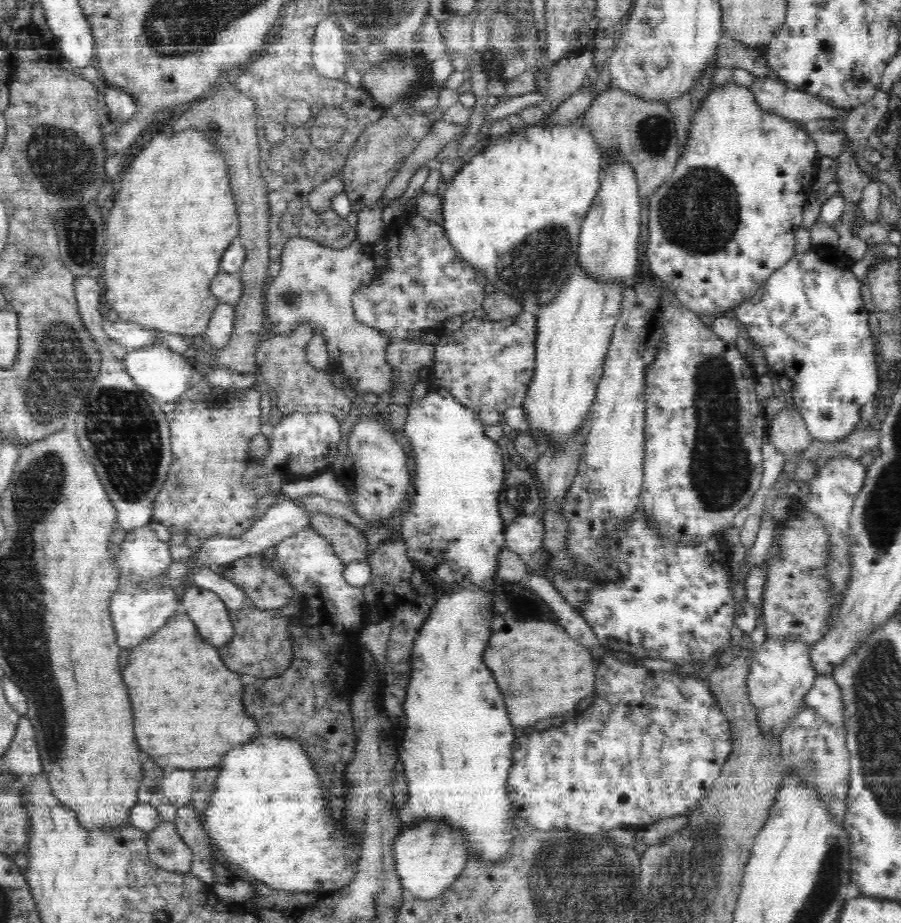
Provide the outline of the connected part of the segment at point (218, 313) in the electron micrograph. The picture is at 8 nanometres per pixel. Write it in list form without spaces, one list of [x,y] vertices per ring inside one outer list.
[[[218,303],[204,332],[207,347],[221,349],[226,346],[234,328],[235,307],[232,304]]]

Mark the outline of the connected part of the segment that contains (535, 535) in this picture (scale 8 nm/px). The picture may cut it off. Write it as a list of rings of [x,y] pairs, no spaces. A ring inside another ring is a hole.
[[[540,512],[520,515],[510,526],[506,526],[504,538],[505,546],[525,558],[542,548],[546,527]]]

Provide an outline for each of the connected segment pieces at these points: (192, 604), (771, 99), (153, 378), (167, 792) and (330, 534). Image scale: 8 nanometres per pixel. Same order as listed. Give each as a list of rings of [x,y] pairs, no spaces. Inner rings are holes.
[[[189,585],[184,592],[181,613],[193,620],[207,642],[224,647],[233,638],[233,624],[227,604],[208,588]]]
[[[756,77],[751,85],[752,95],[756,103],[760,104],[760,109],[788,118],[788,121],[812,126],[819,118],[833,120],[834,116],[838,116],[837,108],[812,94],[782,83],[779,78]]]
[[[152,345],[129,350],[123,358],[125,369],[133,382],[151,394],[159,403],[181,401],[192,387],[192,368],[186,356],[174,353],[166,346]]]
[[[167,769],[159,782],[160,795],[177,807],[188,805],[193,793],[193,780],[195,769]]]
[[[314,511],[309,515],[309,524],[313,532],[328,540],[345,566],[353,561],[364,561],[368,556],[366,536],[348,521],[326,511]]]

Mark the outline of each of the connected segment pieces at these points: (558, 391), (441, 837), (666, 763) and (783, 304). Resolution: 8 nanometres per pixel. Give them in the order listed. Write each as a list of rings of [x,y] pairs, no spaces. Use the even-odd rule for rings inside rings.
[[[578,261],[574,266],[574,272],[570,274],[570,278],[566,280],[566,284],[562,286],[562,290],[558,292],[558,296],[546,304],[546,306],[538,306],[536,312],[536,374],[534,380],[530,383],[527,390],[526,400],[523,402],[523,414],[525,422],[528,424],[528,430],[538,430],[542,434],[548,436],[549,447],[552,445],[559,445],[564,439],[567,439],[568,435],[571,435],[572,431],[579,429],[588,420],[591,406],[595,401],[595,394],[597,391],[598,383],[602,379],[603,368],[605,365],[605,358],[607,356],[607,350],[610,348],[611,338],[613,337],[615,326],[619,320],[619,314],[622,312],[622,304],[624,298],[624,292],[626,292],[626,286],[624,284],[618,284],[618,281],[626,280],[608,280],[616,281],[616,284],[596,284],[592,282],[590,278],[586,278],[586,270],[584,266],[580,265],[582,261]]]
[[[422,817],[417,821],[406,823],[396,836],[396,842],[393,846],[393,857],[395,869],[401,880],[401,885],[405,890],[411,892],[412,897],[430,899],[440,895],[450,883],[454,882],[462,869],[467,865],[470,859],[470,839],[464,827],[448,823],[435,817]]]
[[[606,652],[602,656],[598,670],[595,670],[596,702],[586,712],[581,712],[575,720],[564,722],[560,729],[535,731],[520,737],[516,737],[512,746],[512,766],[508,772],[508,798],[512,805],[512,812],[523,818],[526,823],[540,829],[544,833],[569,831],[572,834],[580,833],[584,836],[606,832],[612,828],[626,828],[626,826],[650,825],[663,818],[690,814],[691,810],[698,806],[708,790],[712,788],[718,778],[722,767],[730,752],[732,752],[732,739],[730,723],[724,715],[723,708],[714,700],[711,690],[708,690],[702,680],[672,676],[670,672],[646,672],[644,668],[616,658],[614,652]]]
[[[817,248],[807,253],[795,253],[784,266],[774,271],[751,299],[733,310],[743,334],[760,346],[770,374],[775,374],[778,380],[788,378],[792,382],[794,405],[816,441],[839,441],[861,428],[864,425],[860,416],[862,405],[880,398],[884,388],[878,378],[880,360],[875,354],[874,338],[868,327],[869,312],[862,301],[862,284],[852,273],[851,264],[846,256],[830,259],[824,252],[817,252]]]

